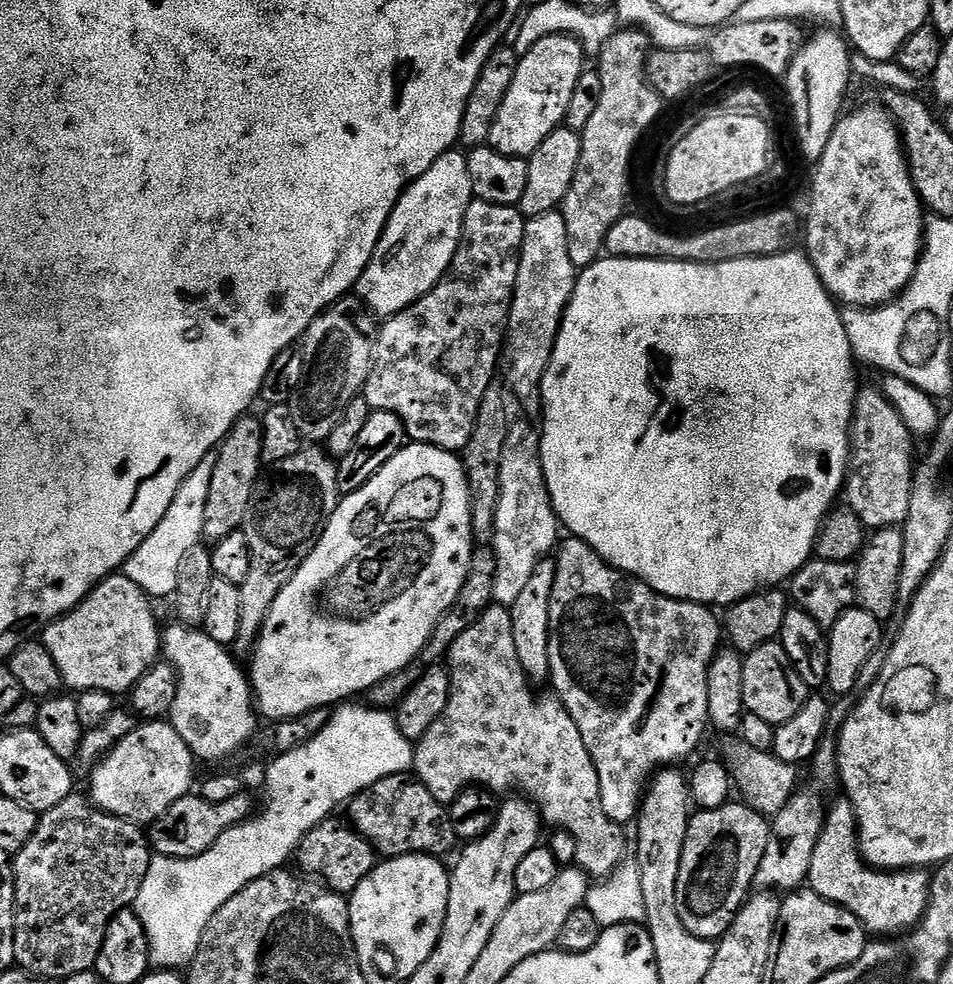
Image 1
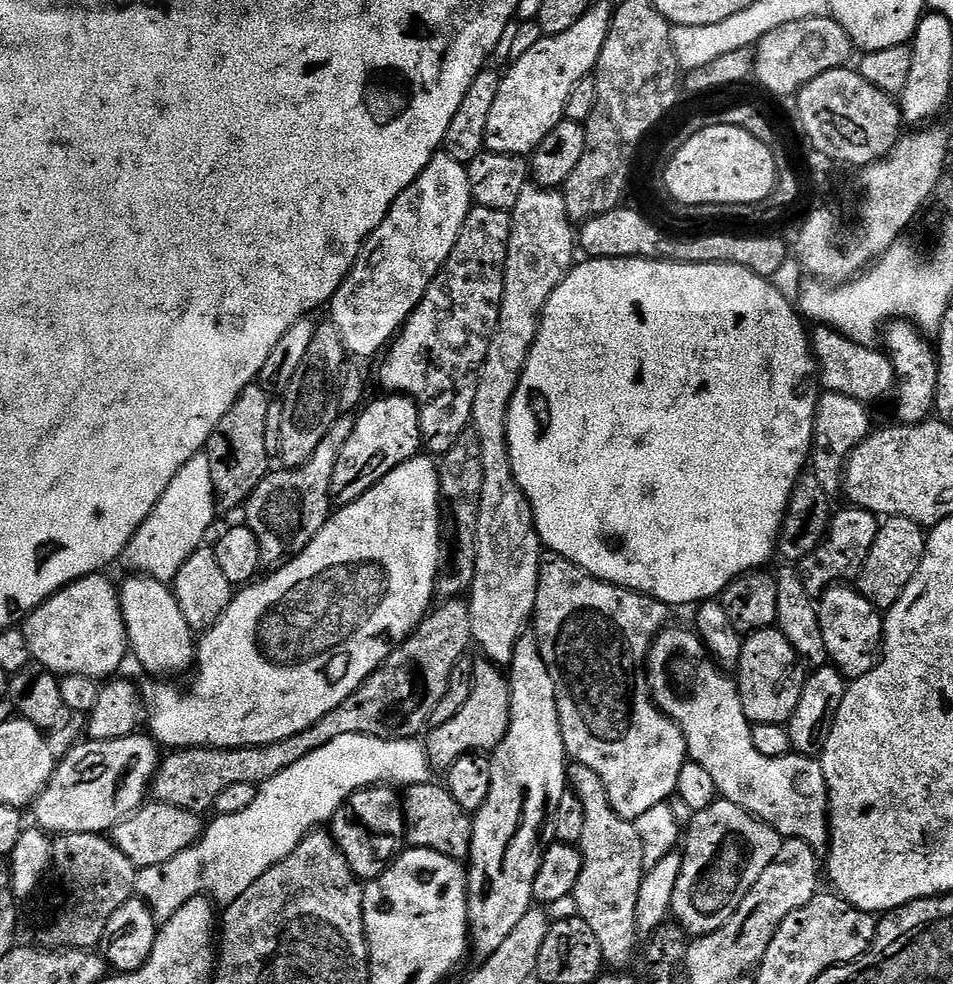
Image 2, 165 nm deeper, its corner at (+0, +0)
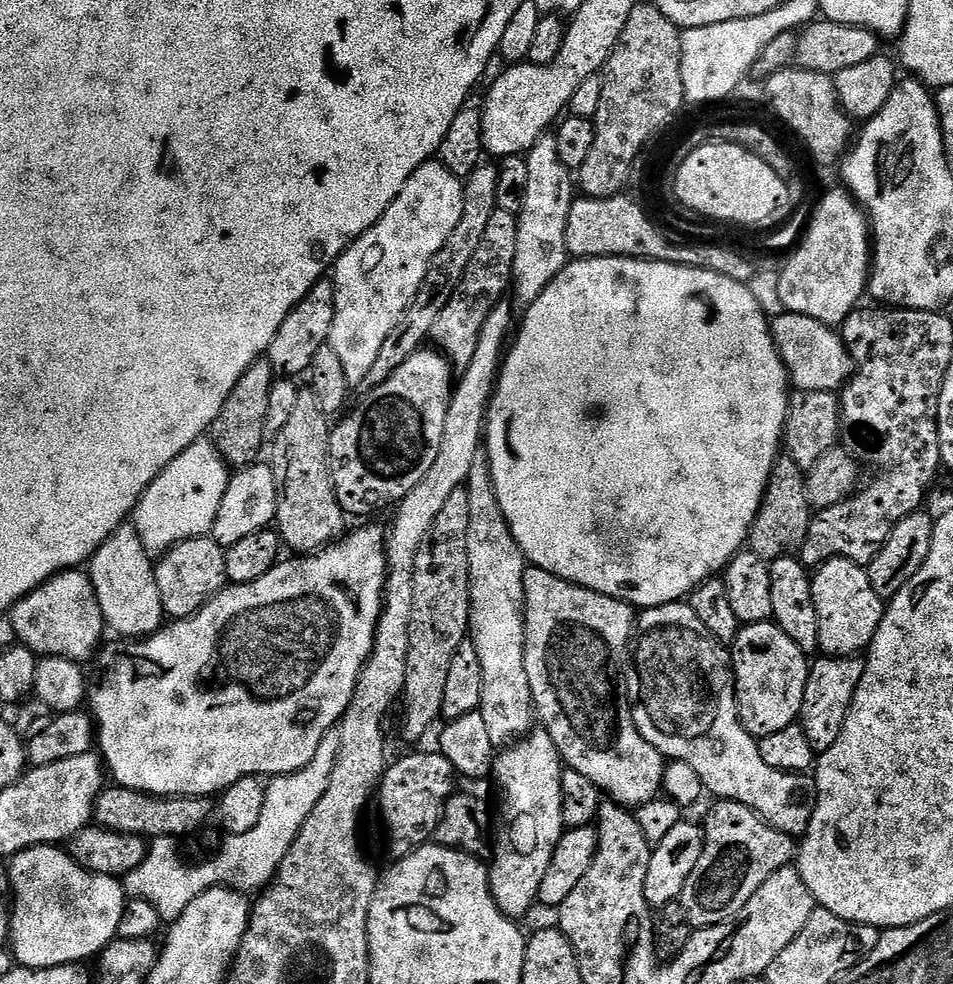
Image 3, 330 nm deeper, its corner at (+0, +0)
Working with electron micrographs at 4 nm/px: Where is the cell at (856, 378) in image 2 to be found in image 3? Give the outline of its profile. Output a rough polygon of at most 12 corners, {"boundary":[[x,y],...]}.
{"boundary":[[810,316],[771,319],[791,385],[843,389],[855,360],[843,337]]}

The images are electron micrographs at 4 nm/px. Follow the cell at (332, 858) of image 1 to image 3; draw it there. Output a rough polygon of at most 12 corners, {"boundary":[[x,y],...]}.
{"boundary":[[439,750],[387,765],[380,816],[403,858],[433,839],[458,777]]}

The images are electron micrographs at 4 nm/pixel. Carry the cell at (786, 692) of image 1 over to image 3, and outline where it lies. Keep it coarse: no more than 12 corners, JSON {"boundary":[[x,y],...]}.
{"boundary":[[775,622],[730,645],[751,736],[795,725],[809,657]]}

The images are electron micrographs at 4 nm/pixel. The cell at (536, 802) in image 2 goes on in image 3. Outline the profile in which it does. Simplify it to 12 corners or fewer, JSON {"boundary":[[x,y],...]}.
{"boundary":[[542,726],[497,755],[488,884],[521,918],[566,831]]}

